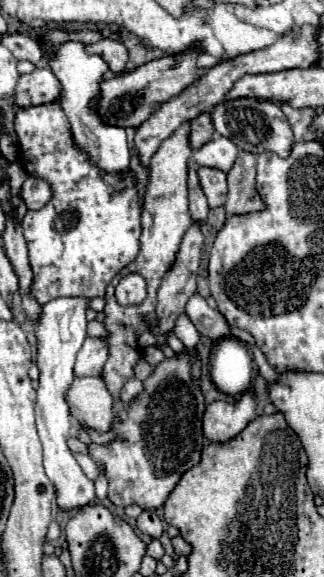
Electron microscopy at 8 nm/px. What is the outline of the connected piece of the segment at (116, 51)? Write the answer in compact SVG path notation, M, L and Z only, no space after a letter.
M104 38L96 44L92 44L92 52L100 52L100 56L104 56L104 60L108 60L108 66L112 72L122 72L126 68L128 50L120 40Z

